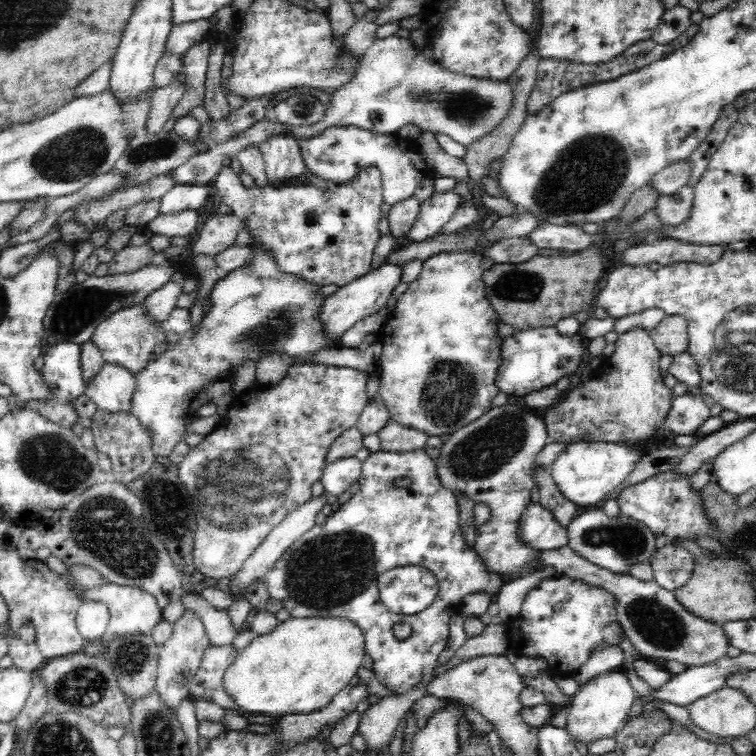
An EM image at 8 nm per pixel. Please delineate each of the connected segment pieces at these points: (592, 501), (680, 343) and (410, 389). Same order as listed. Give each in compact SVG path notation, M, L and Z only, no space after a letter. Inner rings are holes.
M578 441L566 445L551 465L550 475L558 491L570 499L578 510L597 508L606 496L615 491L628 478L641 457L648 454L644 444Z
M668 316L649 332L654 347L661 356L670 354L676 357L687 351L688 334L687 323L682 316Z
M442 251L425 259L420 276L414 282L409 283L409 289L399 296L395 309L388 315L388 319L377 335L373 337L382 346L376 375L380 378L379 397L386 406L389 420L396 421L408 428L414 428L428 436L440 437L442 434L454 434L456 430L468 426L494 406L496 396L501 394L496 387L496 375L500 372L501 346L504 340L498 333L500 316L493 309L485 291L483 281L485 272L486 270L482 267L482 257L475 251Z

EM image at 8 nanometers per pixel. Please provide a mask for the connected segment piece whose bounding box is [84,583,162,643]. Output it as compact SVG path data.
M106 583L101 587L94 587L84 592L88 601L97 601L107 606L109 620L106 632L101 638L104 643L110 642L114 637L124 637L128 634L140 633L150 635L154 625L161 621L161 609L156 598L150 593L135 586L120 586L114 583Z

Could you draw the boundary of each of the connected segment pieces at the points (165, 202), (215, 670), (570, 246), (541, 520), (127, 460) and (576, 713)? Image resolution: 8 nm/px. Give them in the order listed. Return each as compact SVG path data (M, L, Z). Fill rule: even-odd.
M197 184L174 185L172 190L160 196L158 215L169 215L185 210L198 211L208 198L206 187Z
M233 645L212 646L205 651L202 662L190 683L189 696L218 704L226 710L234 710L236 702L224 688L224 673L237 657Z
M542 222L526 237L531 239L532 244L541 248L562 248L567 253L574 254L584 250L595 238L582 231L576 225L556 225Z
M528 503L519 521L519 538L537 551L559 549L567 544L566 527L560 526L551 511L539 503Z
M97 409L91 416L94 444L98 452L106 453L112 461L113 479L130 486L134 479L139 479L152 469L155 455L151 447L149 430L130 413L108 413Z
M623 668L605 671L604 674L596 675L588 682L580 684L568 707L565 728L574 740L587 746L600 739L615 738L617 731L628 719L634 698L634 689Z

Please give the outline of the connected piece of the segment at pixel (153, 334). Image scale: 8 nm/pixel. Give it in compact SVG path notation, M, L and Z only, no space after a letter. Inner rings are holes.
M143 304L123 307L109 315L109 318L94 330L90 341L100 350L105 363L118 364L130 370L132 375L140 373L148 362L155 361L164 352L166 344L164 330L149 319Z

